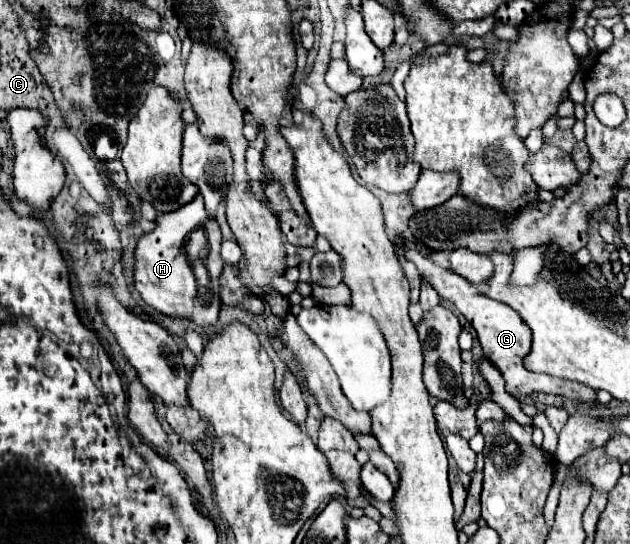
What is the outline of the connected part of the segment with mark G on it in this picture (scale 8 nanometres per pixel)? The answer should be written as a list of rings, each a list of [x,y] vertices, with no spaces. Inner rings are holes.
[[[413,247],[405,249],[405,257],[417,265],[417,269],[423,275],[423,279],[429,285],[433,285],[433,289],[445,301],[455,303],[455,307],[465,315],[465,319],[469,321],[469,325],[477,331],[477,339],[481,341],[485,357],[501,371],[501,375],[505,379],[505,389],[513,397],[523,399],[523,397],[531,395],[531,393],[535,393],[535,391],[541,391],[541,393],[553,393],[553,395],[561,395],[561,397],[577,399],[577,401],[595,401],[597,399],[597,391],[591,389],[591,387],[585,387],[585,385],[575,383],[575,381],[559,379],[559,377],[531,373],[531,371],[525,369],[523,359],[525,359],[525,353],[529,353],[531,335],[529,335],[529,327],[525,327],[525,323],[521,323],[517,311],[513,311],[511,307],[505,307],[505,303],[489,299],[473,283],[469,283],[467,279],[463,279],[461,275],[457,275],[457,273],[453,273],[449,269],[443,269],[443,267],[435,265],[431,259],[427,259],[421,251],[417,251]]]

